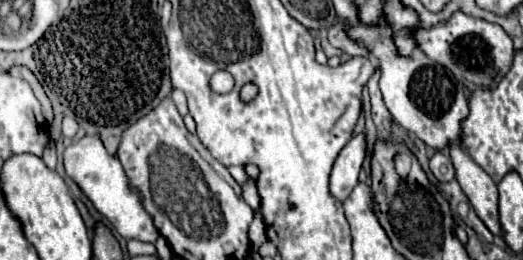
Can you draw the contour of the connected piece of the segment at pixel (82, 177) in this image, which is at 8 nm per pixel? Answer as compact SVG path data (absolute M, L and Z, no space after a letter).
M84 136L82 140L70 144L64 150L64 166L66 174L82 188L82 192L94 202L96 210L108 218L108 222L118 230L118 234L126 240L140 240L156 244L158 230L152 224L152 218L142 208L140 196L134 194L128 186L128 178L124 174L124 168L116 156L110 156L106 148L102 146L98 136Z

